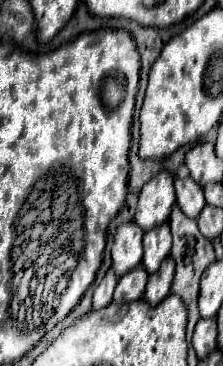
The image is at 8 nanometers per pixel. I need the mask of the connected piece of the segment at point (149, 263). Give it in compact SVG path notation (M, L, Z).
M158 225L150 231L144 233L144 257L142 257L142 265L146 269L146 273L156 273L160 263L170 255L170 245L172 245L172 237L170 237L170 225Z

